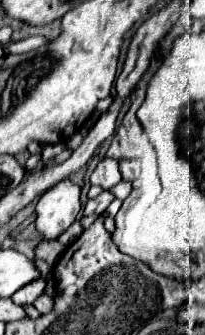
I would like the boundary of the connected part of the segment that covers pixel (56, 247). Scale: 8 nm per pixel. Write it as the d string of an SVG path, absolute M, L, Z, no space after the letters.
M53 240L53 242L41 242L41 244L37 246L37 250L35 250L35 258L45 260L45 262L53 268L53 266L57 264L59 256L63 254L63 250L65 250L65 246L63 246L59 240Z

